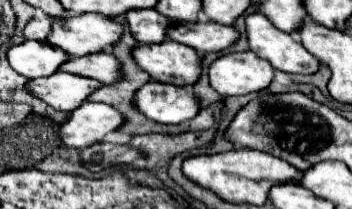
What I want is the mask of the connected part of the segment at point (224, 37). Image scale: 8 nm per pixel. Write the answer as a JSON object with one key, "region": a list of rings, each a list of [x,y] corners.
{"region":[[[194,21],[194,23],[178,23],[170,25],[168,39],[184,43],[198,53],[210,53],[210,51],[222,51],[228,45],[232,45],[238,39],[238,33],[234,27],[214,23],[214,21]]]}

